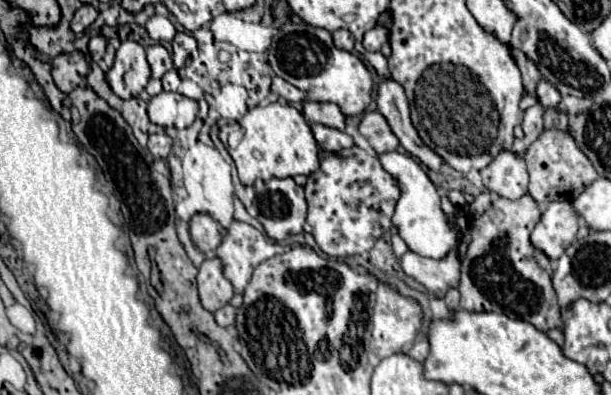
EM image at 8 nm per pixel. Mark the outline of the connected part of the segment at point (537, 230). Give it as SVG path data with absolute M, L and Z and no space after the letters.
M554 201L542 213L542 219L532 231L532 245L540 249L550 261L556 261L568 245L572 245L578 231L578 215L570 201Z

